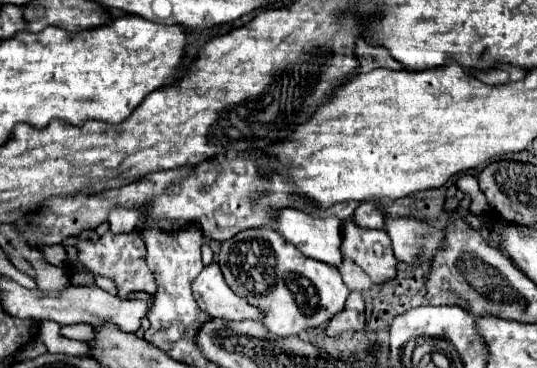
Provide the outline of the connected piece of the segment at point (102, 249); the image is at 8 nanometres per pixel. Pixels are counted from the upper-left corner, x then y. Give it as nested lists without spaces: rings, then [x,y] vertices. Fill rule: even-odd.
[[[106,233],[98,241],[82,239],[78,243],[78,259],[82,265],[86,265],[86,271],[70,273],[70,279],[74,283],[94,283],[94,277],[102,275],[116,283],[118,295],[122,299],[126,299],[130,293],[146,293],[150,297],[156,293],[156,283],[146,265],[146,247],[144,247],[144,241],[140,235],[132,237],[132,235]]]

